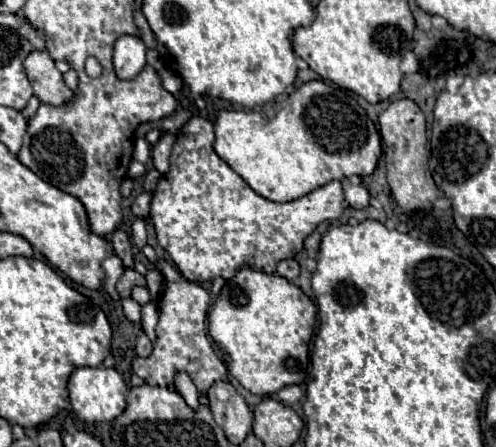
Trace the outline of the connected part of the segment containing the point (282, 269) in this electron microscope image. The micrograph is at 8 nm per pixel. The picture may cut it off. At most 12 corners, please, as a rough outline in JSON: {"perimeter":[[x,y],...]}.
{"perimeter":[[282,260],[276,274],[294,280],[300,274],[296,260]]}

